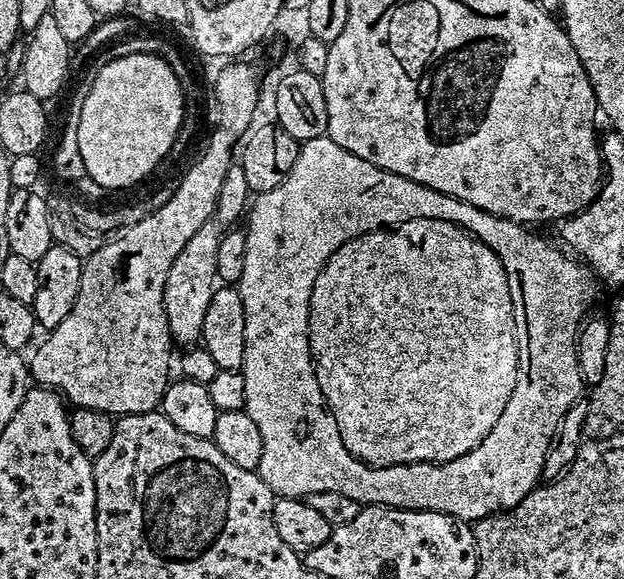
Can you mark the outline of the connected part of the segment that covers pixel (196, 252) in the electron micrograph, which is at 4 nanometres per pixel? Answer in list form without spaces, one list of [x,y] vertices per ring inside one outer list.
[[[216,223],[201,224],[199,230],[185,240],[182,248],[178,248],[175,262],[169,264],[167,278],[163,282],[161,302],[167,314],[167,326],[172,343],[193,346],[201,339],[203,318],[207,315],[207,306],[211,306],[213,289],[218,283],[215,270],[215,254],[219,250],[223,232]]]

